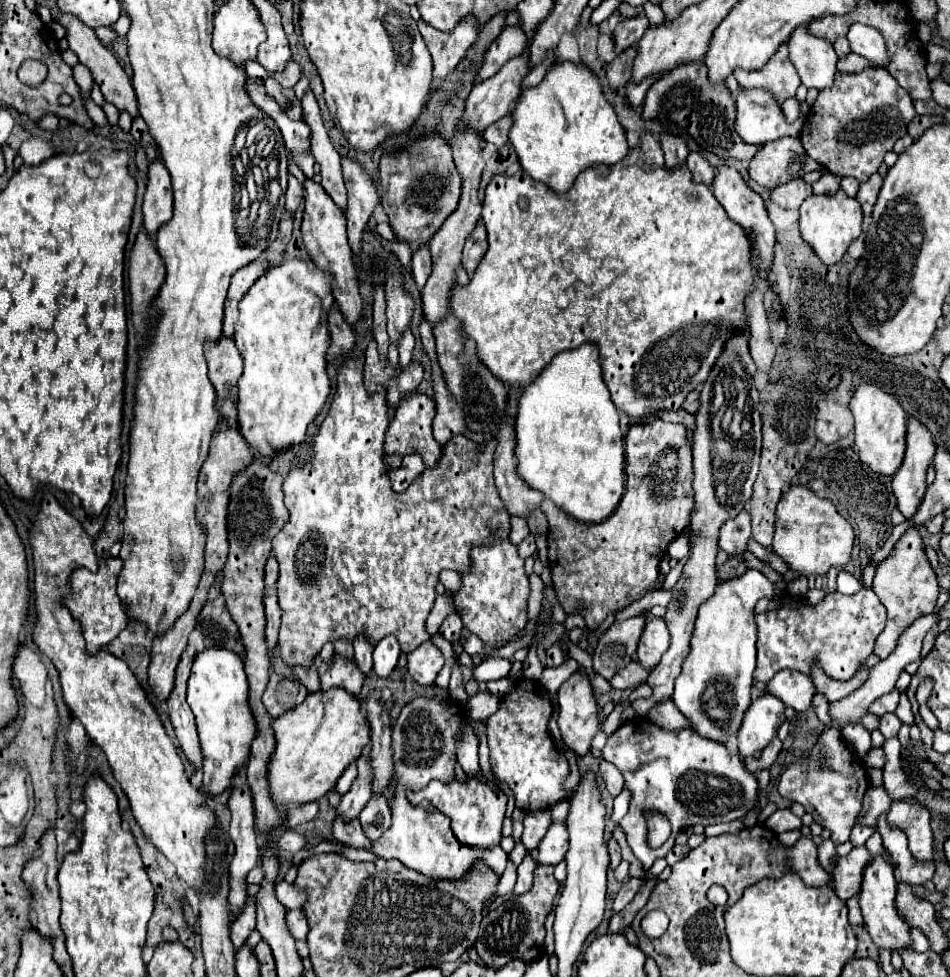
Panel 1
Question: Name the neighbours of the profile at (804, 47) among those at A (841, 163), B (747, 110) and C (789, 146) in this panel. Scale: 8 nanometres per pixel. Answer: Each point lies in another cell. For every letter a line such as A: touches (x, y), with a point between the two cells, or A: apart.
A: touches (832, 84)
B: apart
C: apart

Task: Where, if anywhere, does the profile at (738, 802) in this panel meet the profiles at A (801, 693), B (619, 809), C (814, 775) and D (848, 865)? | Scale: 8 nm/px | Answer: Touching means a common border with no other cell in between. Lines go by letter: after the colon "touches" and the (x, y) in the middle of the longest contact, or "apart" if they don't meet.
A: apart
B: touches (628, 806)
C: apart
D: apart

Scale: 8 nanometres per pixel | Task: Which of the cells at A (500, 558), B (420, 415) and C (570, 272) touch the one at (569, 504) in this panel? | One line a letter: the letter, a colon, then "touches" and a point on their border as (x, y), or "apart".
A: apart
B: apart
C: touches (599, 364)

